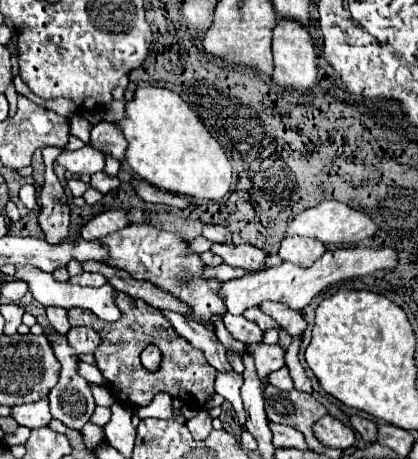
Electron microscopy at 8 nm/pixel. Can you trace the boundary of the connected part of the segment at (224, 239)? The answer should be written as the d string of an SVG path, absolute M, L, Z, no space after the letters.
M204 225L204 231L202 235L212 241L212 243L232 243L232 233L228 227L222 227L222 225Z

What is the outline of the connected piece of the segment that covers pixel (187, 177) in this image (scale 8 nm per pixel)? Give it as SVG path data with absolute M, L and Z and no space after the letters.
M152 85L138 87L136 97L126 103L126 113L128 117L120 121L122 133L128 141L126 161L140 179L148 181L158 189L166 189L170 193L194 197L194 199L222 199L230 191L232 167L228 155L178 93L162 87L152 87Z

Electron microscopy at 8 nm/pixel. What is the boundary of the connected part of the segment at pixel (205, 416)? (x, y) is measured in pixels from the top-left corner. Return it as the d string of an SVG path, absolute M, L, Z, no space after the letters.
M200 409L200 411L196 413L196 417L192 417L192 419L188 421L188 429L190 429L190 433L192 433L192 437L194 437L196 441L206 439L206 437L210 435L210 431L212 431L212 417L210 417L208 409Z

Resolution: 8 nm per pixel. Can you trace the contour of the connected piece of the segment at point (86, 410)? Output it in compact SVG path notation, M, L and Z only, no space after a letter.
M44 327L44 335L48 337L48 341L52 343L52 349L54 349L54 355L56 359L60 361L62 365L62 373L60 373L60 379L58 383L54 385L54 389L50 391L48 399L50 399L50 413L54 419L62 421L68 429L76 429L80 431L84 427L84 423L92 417L94 409L96 409L96 403L94 403L94 397L92 397L92 391L90 391L90 385L84 377L78 375L78 363L80 359L76 359L76 355L72 355L72 347L68 343L66 337L58 335L52 327Z

